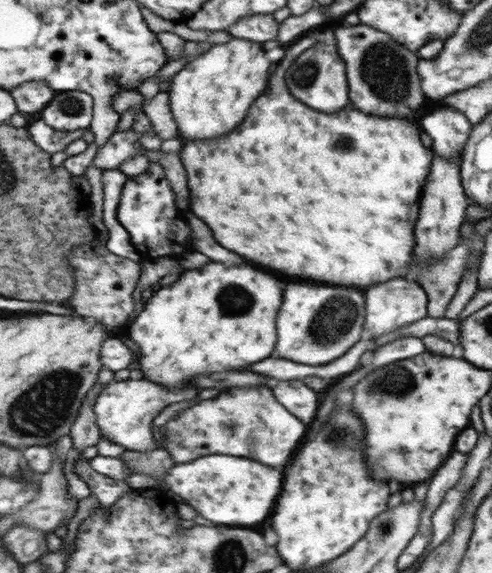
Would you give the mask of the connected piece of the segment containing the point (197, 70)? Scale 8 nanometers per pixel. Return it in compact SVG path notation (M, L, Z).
M233 36L229 41L212 45L206 53L195 56L191 64L172 79L171 89L168 92L171 110L177 121L181 139L187 141L197 140L197 138L219 138L225 132L235 130L247 116L251 104L263 94L261 90L267 88L269 68L271 68L271 62L260 42Z

